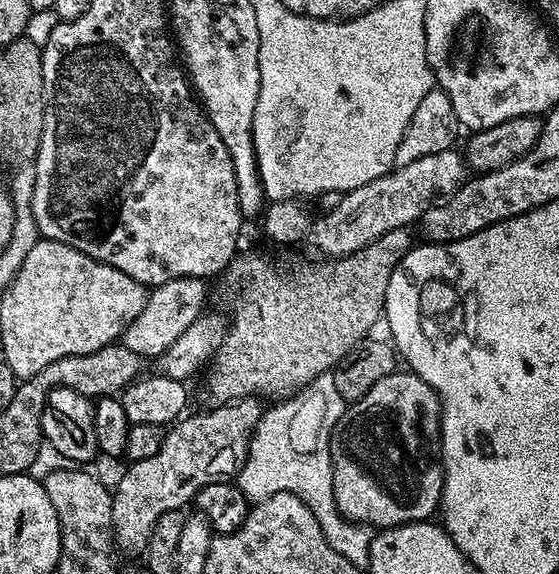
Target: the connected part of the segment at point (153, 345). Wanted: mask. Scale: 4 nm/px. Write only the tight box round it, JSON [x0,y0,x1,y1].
[122,276,208,358]

